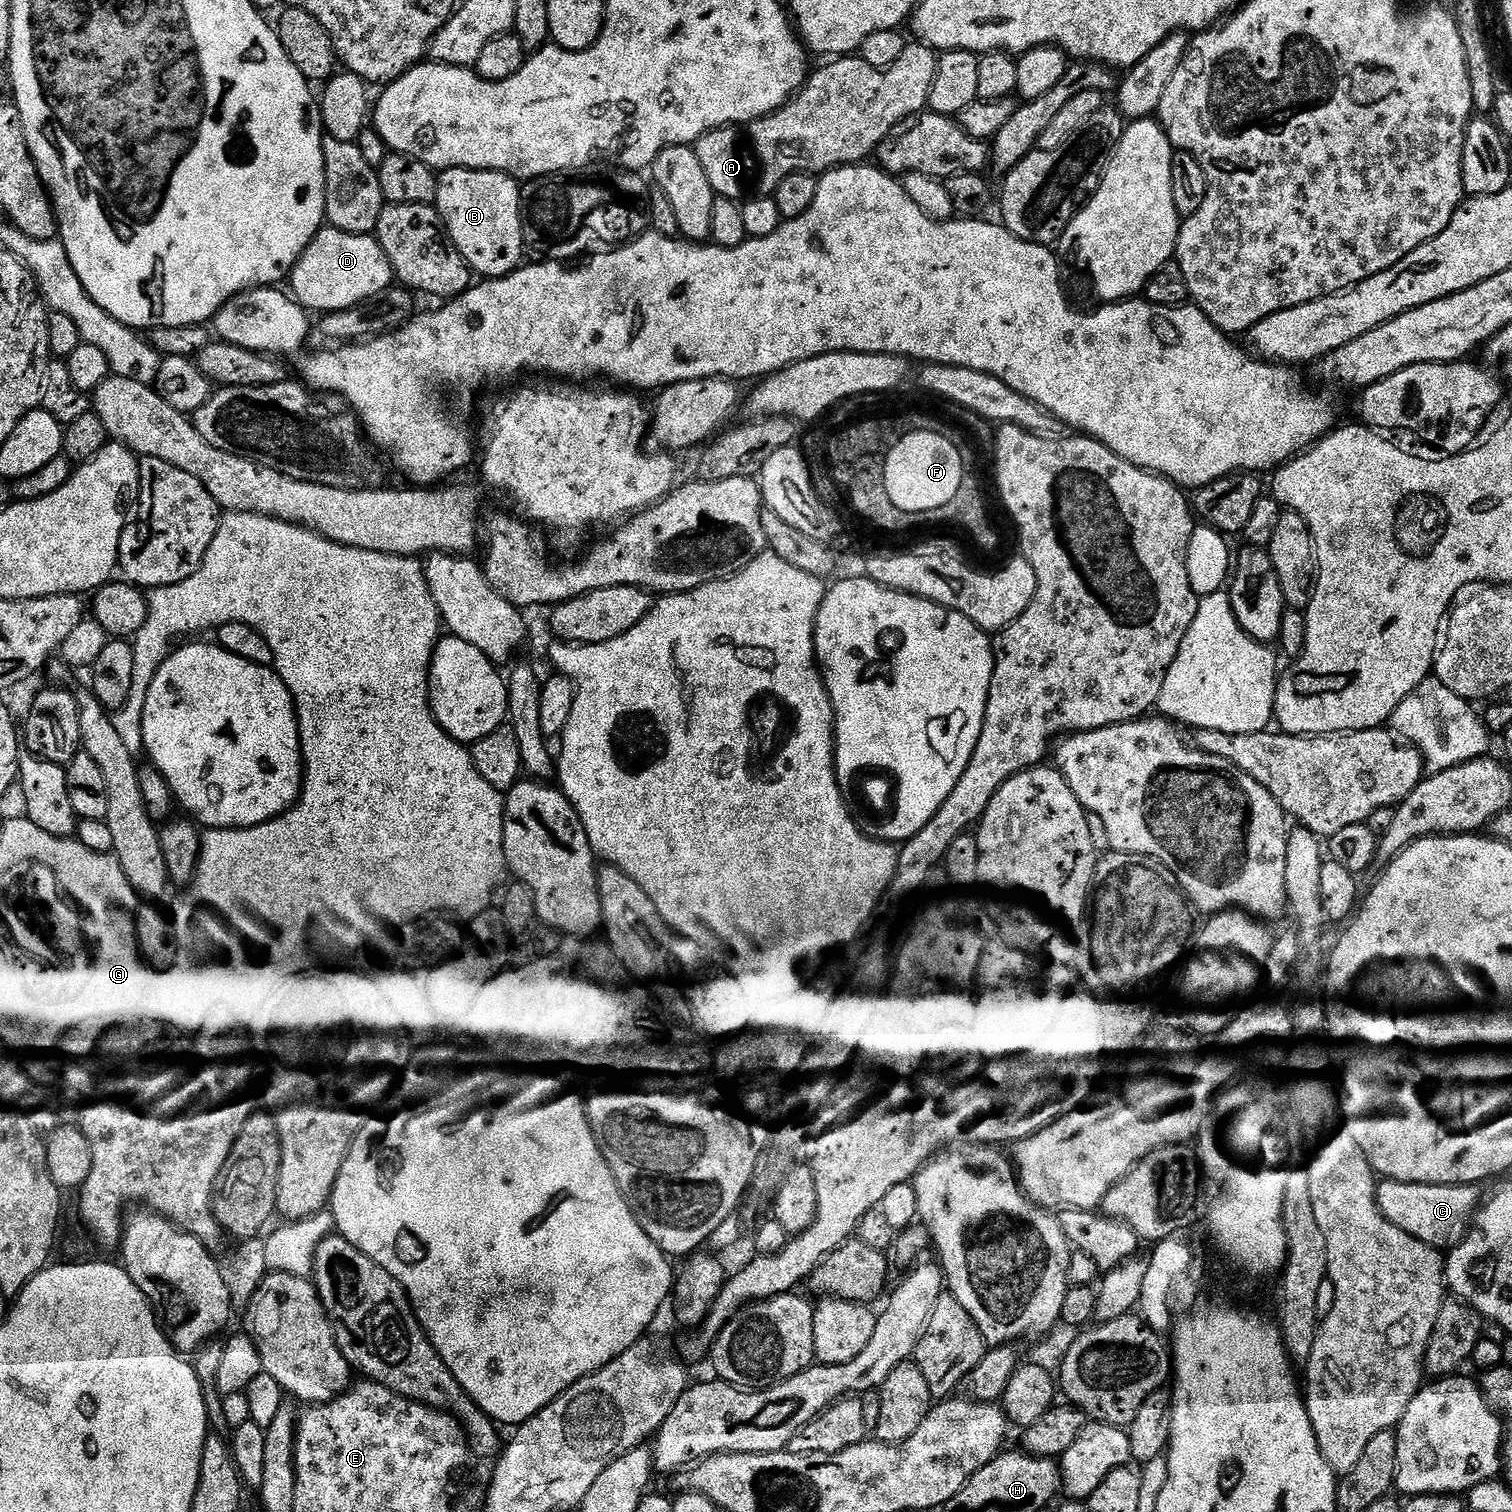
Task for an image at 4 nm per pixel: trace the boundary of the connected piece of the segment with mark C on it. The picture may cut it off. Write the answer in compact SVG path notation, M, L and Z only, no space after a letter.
M1381 1179L1376 1186L1376 1205L1381 1214L1418 1242L1448 1250L1464 1239L1482 1203L1481 1189L1474 1184L1411 1184Z

